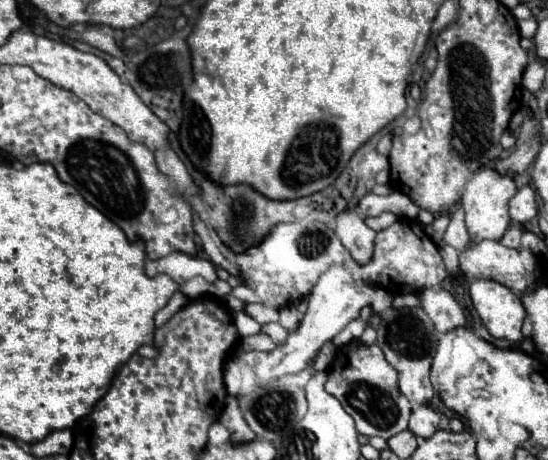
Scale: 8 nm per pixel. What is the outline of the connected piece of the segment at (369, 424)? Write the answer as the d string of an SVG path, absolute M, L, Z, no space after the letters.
M356 343L344 347L328 367L328 381L324 387L356 421L356 429L360 435L380 435L384 439L390 439L396 433L408 429L410 401L398 389L398 373L386 361L382 349L376 343Z

